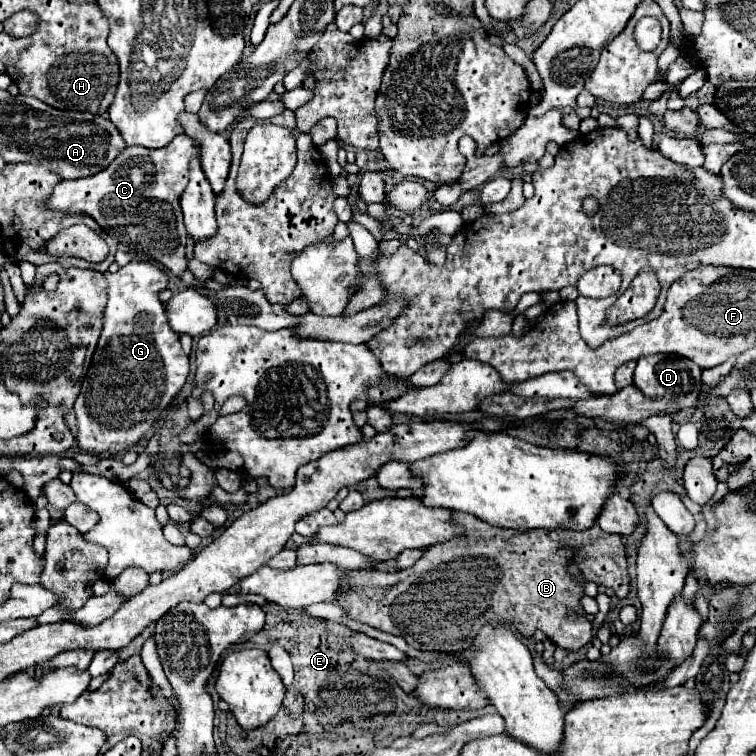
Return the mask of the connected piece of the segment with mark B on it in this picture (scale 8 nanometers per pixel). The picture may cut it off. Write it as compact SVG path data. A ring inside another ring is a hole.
M451 512L451 522L455 526L465 528L463 534L429 546L425 554L419 558L419 562L407 570L399 572L379 572L379 570L355 570L347 572L341 578L339 592L335 600L341 604L345 618L365 622L369 626L375 626L383 632L401 636L411 648L417 650L431 650L431 652L461 652L469 648L473 636L479 632L479 628L487 622L505 622L513 624L523 636L531 636L535 628L543 630L551 642L565 650L579 650L591 640L591 622L583 618L583 608L579 606L579 598L583 596L583 588L569 576L567 562L575 560L579 564L579 570L583 572L585 580L605 584L605 588L611 588L615 596L625 598L629 592L629 574L627 574L627 562L625 562L625 548L619 536L603 532L597 524L589 530L509 530L509 528L497 528L491 526L471 514L465 512ZM567 548L581 548L581 554L575 554ZM569 610L577 610L577 618L567 618Z

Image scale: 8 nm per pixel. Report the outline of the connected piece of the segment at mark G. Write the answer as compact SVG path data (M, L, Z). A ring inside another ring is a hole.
M129 262L115 274L103 272L107 280L107 306L103 312L103 328L99 336L93 362L83 380L81 394L73 406L77 416L77 446L93 454L119 454L127 452L153 428L161 412L171 404L183 388L189 374L189 358L181 350L179 336L169 328L165 310L157 292L167 288L167 274L149 262Z

